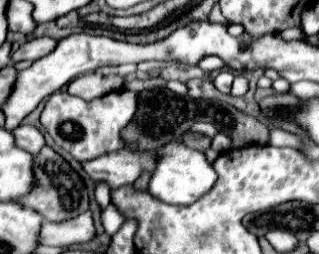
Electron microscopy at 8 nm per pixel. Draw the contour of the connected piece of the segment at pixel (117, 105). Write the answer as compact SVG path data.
M56 91L48 97L44 111L40 115L40 123L50 133L50 137L56 141L58 147L68 151L76 161L92 161L100 155L112 153L112 151L136 151L136 143L126 143L122 139L122 129L134 119L138 111L138 93L136 91L112 91L104 97L84 101L80 97L72 97L66 91Z

